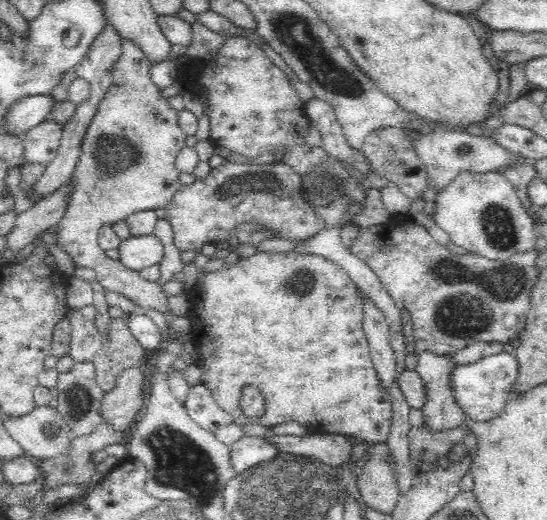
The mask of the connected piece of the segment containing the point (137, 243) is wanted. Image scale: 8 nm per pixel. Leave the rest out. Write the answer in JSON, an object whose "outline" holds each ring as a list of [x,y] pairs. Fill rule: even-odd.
{"outline":[[[151,234],[128,236],[118,246],[119,260],[131,271],[157,264],[164,257],[164,246]]]}

